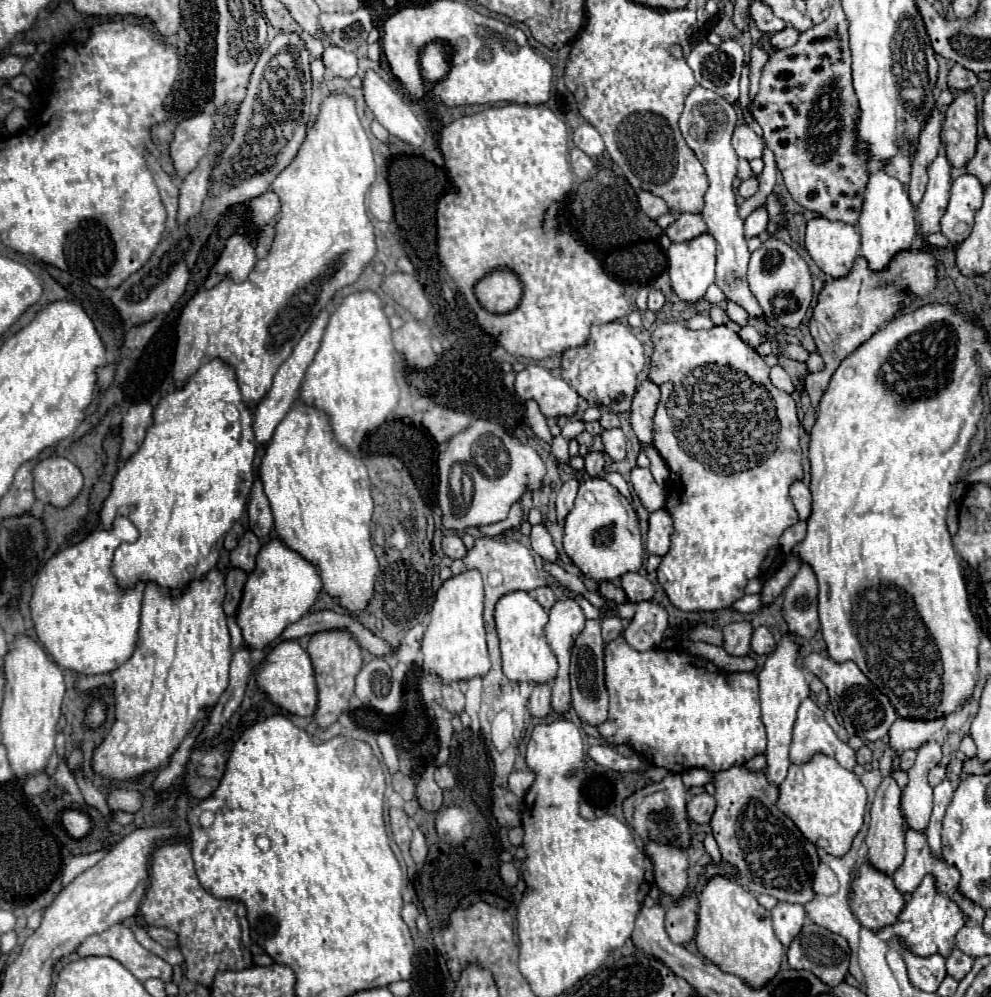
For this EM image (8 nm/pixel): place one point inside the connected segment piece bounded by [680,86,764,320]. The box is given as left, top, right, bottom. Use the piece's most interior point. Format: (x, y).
(707, 123)

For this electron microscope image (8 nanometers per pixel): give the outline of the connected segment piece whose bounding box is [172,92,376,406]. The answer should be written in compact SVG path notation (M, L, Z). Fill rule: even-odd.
M346 92L328 94L320 102L318 114L312 118L296 158L270 186L270 190L280 198L280 214L274 226L276 236L268 256L254 264L254 270L244 282L236 284L230 276L226 276L212 290L206 290L204 294L196 292L186 304L186 312L182 308L176 328L178 344L172 370L178 388L184 386L184 382L210 358L222 358L234 366L242 398L248 406L254 406L268 392L278 366L292 354L294 346L300 342L316 316L340 288L354 284L376 256L374 226L364 204L366 192L374 178L376 164L372 146L358 118L356 100Z

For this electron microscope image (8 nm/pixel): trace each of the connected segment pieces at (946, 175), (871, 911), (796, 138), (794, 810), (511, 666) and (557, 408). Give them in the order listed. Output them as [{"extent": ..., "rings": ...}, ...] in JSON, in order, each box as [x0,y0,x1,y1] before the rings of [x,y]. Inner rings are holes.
[{"extent":[916,148,952,236],"rings":[[[944,148],[938,152],[938,158],[930,164],[928,176],[930,180],[926,186],[926,194],[920,206],[916,208],[916,222],[922,234],[926,236],[940,232],[940,220],[946,214],[946,206],[948,206],[952,178],[950,178],[950,162],[946,158]]]},{"extent":[850,862,906,932],"rings":[[[864,862],[860,876],[852,880],[850,894],[850,906],[860,924],[872,932],[892,926],[904,910],[904,904],[906,898],[894,888],[892,878]]]},{"extent":[752,2,868,226],"rings":[[[834,2],[834,10],[830,10],[830,18],[826,18],[826,22],[802,32],[792,48],[780,50],[774,58],[770,58],[762,70],[760,92],[754,98],[752,114],[764,132],[762,138],[766,146],[774,152],[776,166],[782,172],[790,196],[800,206],[826,220],[858,226],[868,174],[864,162],[858,154],[854,154],[854,118],[858,114],[858,98],[850,78],[848,30],[840,2]]]},{"extent":[778,754,866,858],"rings":[[[816,754],[806,764],[790,766],[786,780],[780,784],[778,808],[792,818],[808,842],[836,858],[842,858],[864,824],[866,788],[854,776],[854,772],[842,768],[834,758]]]},{"extent":[494,592,558,684],"rings":[[[514,592],[498,600],[494,620],[500,638],[504,676],[514,682],[530,682],[530,684],[552,682],[558,672],[558,662],[556,654],[552,652],[544,636],[544,626],[548,624],[546,610],[528,592]]]},{"extent":[514,364,578,418],"rings":[[[528,364],[522,372],[518,372],[514,386],[522,400],[536,400],[546,418],[576,412],[578,394],[568,386],[568,382],[538,364]]]}]

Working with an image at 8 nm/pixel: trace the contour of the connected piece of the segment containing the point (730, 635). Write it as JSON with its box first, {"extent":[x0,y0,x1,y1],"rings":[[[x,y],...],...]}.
{"extent":[724,620,754,656],"rings":[[[748,620],[728,624],[724,628],[724,650],[732,656],[746,656],[750,654],[750,640],[752,640],[754,626]]]}

